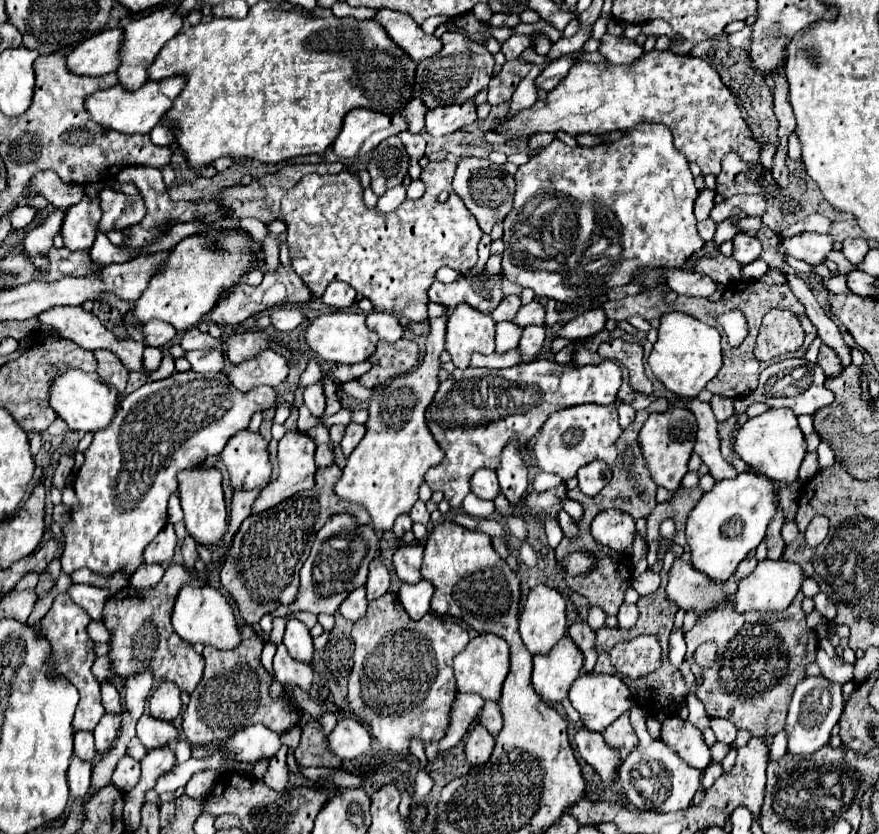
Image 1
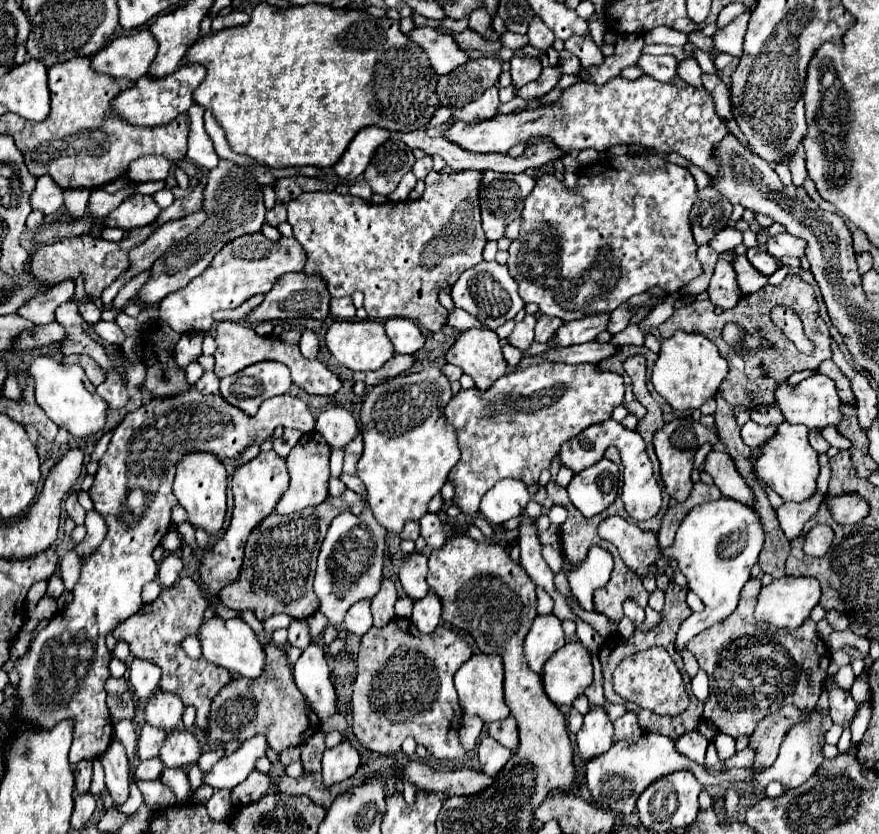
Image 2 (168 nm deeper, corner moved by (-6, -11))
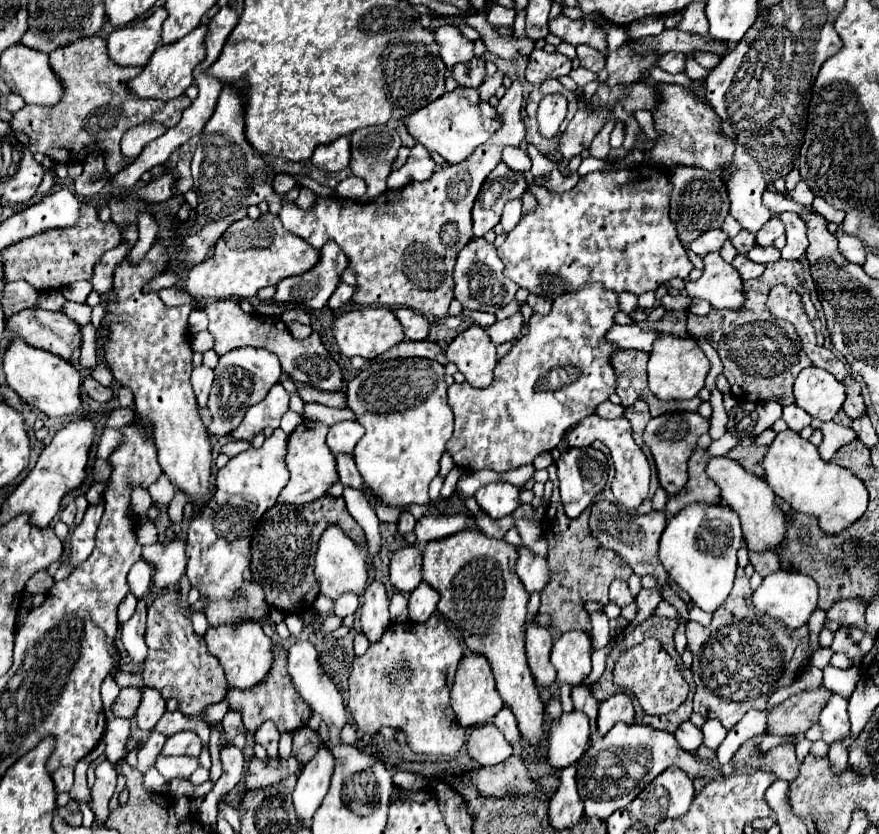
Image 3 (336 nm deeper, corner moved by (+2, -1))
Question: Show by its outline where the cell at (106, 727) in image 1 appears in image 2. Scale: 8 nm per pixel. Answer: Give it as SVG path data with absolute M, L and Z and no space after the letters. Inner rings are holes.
M114 739L104 751L104 755L100 755L100 763L104 765L108 793L112 795L116 805L122 805L128 799L130 785L130 765L124 745L118 739Z

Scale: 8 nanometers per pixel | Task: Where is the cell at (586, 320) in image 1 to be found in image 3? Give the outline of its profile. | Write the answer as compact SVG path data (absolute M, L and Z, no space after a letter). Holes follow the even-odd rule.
M620 293L620 309L624 313L632 313L638 309L638 297L632 293Z

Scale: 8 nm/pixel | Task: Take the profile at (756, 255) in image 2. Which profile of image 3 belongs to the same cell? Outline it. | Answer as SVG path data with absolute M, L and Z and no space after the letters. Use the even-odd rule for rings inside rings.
M756 245L756 247L748 253L748 257L750 257L754 263L766 265L766 263L780 261L780 251L778 251L776 247L760 247L760 245Z

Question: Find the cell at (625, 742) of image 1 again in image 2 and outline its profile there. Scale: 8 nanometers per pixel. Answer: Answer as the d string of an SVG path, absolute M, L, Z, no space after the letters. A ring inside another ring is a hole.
M628 711L624 717L614 721L614 741L630 741L634 743L636 739L640 739L642 729L638 727L636 715L632 711Z

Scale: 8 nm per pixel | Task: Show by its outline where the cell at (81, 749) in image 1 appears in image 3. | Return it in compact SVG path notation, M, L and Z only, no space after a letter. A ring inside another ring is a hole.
M60 767L50 777L54 781L56 793L64 793L64 791L70 791L70 787L74 783L74 769L72 767Z

